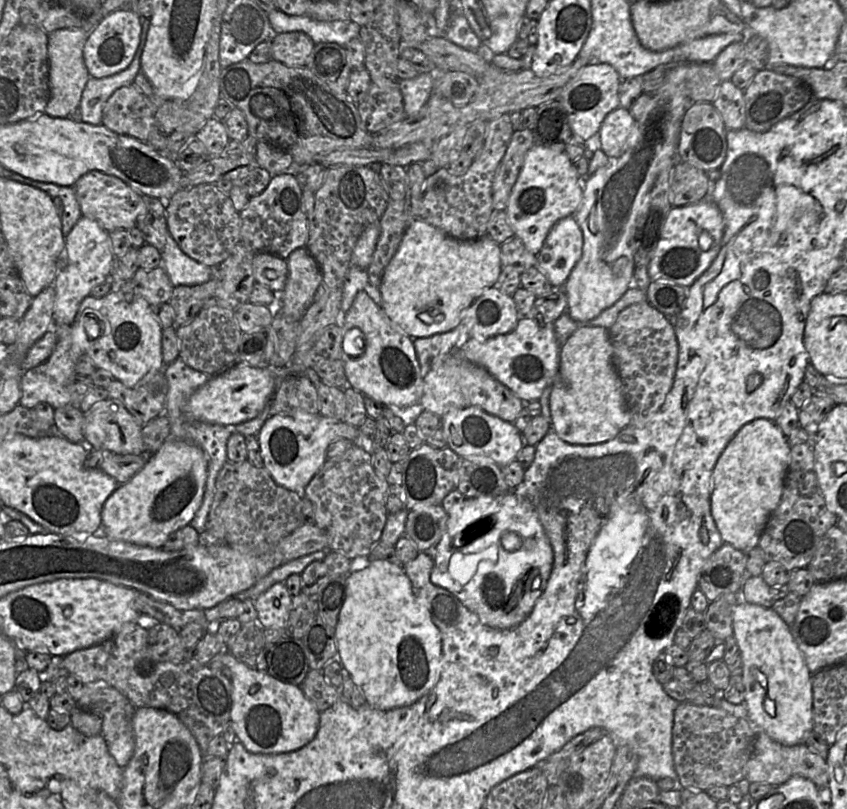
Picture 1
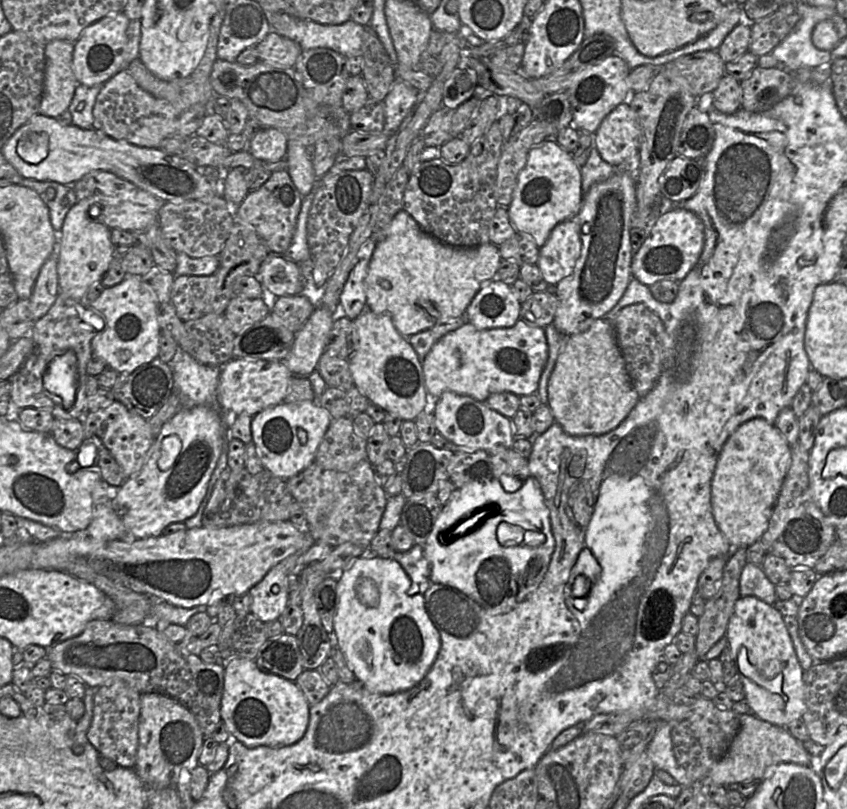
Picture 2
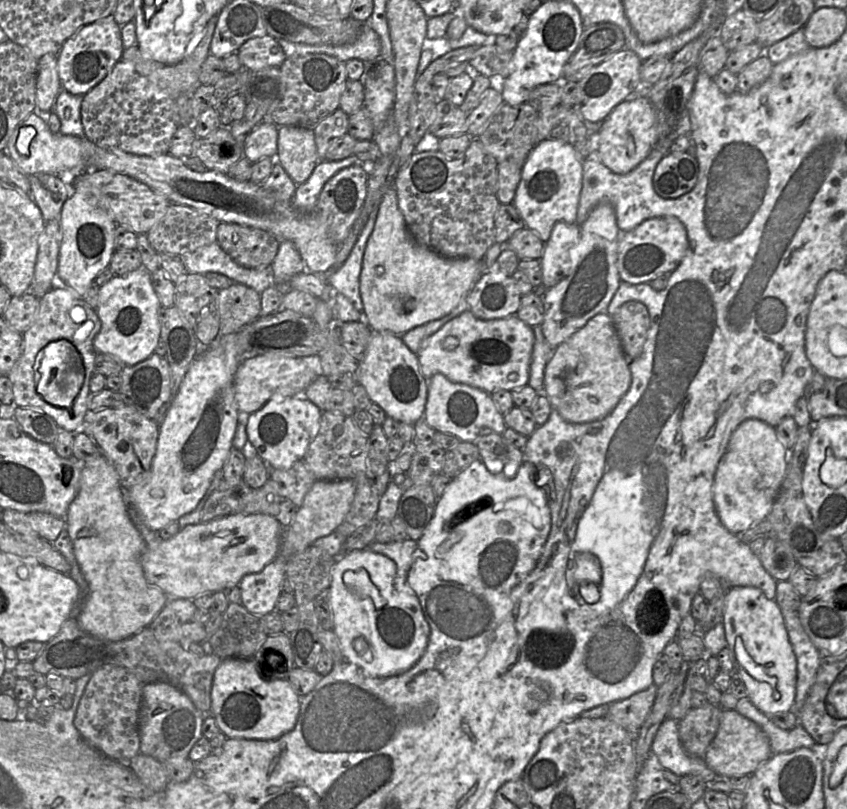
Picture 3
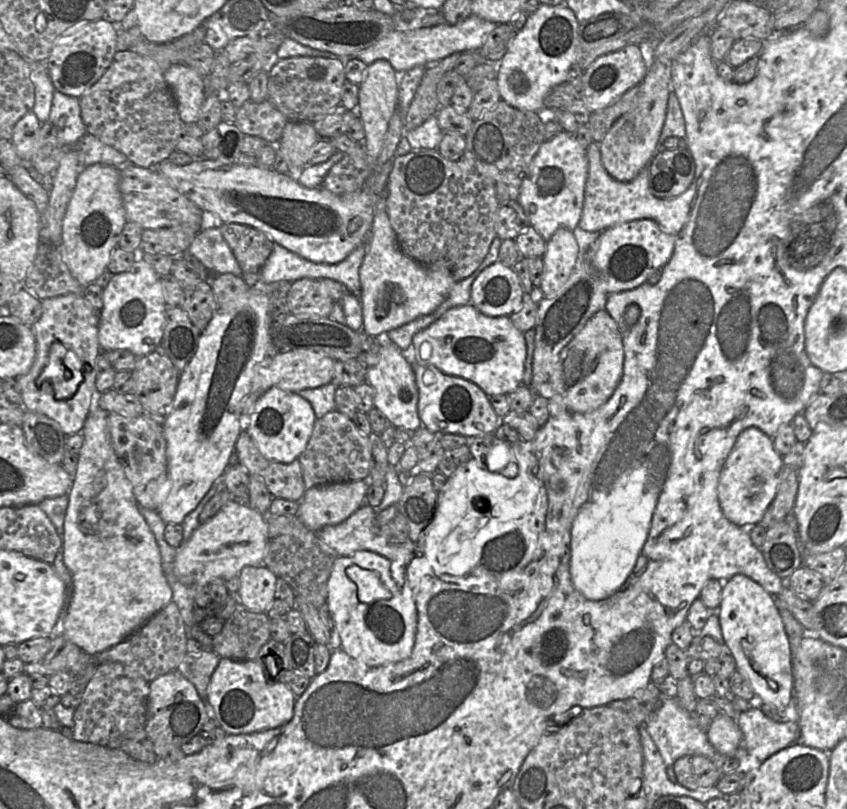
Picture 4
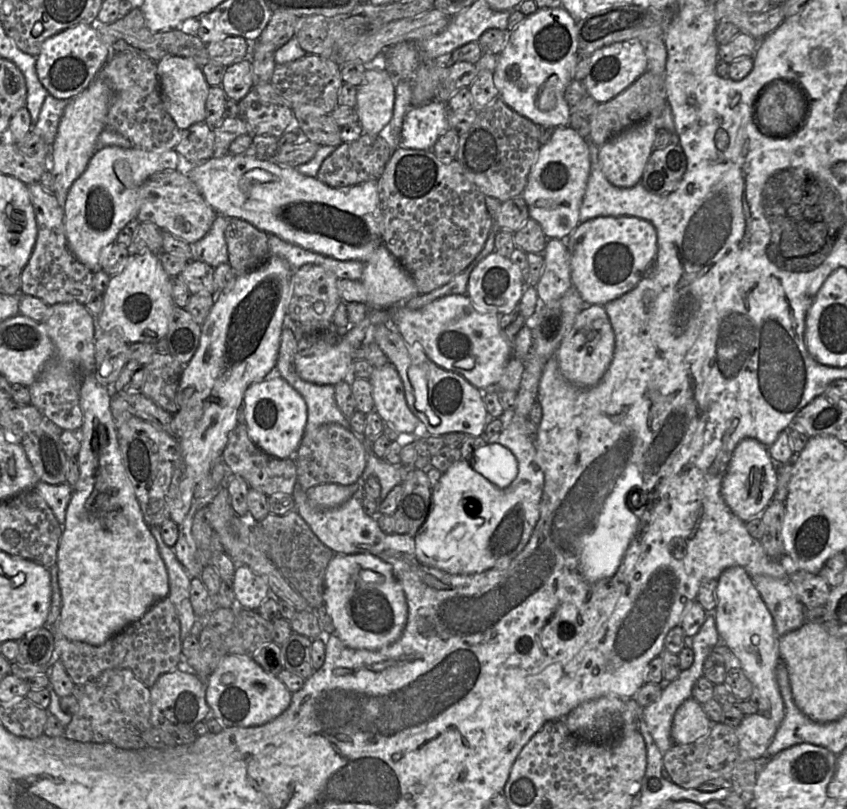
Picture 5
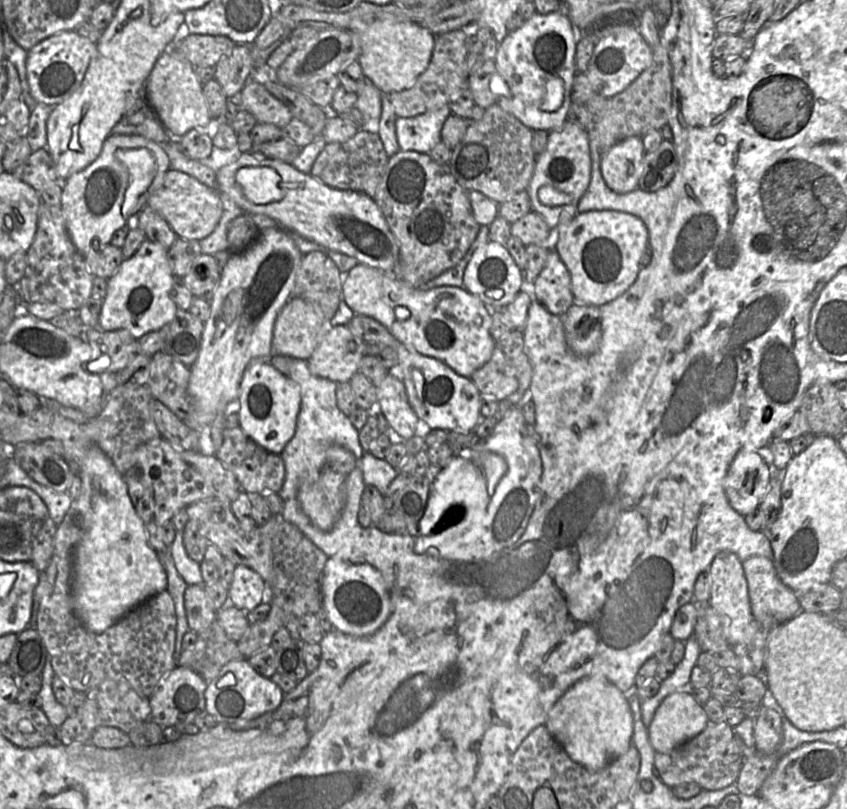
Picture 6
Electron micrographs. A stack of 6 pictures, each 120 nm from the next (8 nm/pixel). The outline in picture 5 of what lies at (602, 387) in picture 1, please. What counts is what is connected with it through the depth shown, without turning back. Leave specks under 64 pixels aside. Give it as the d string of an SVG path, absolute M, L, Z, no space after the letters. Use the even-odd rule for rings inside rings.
M586 305L563 338L555 357L562 375L569 382L590 388L597 385L605 375L613 359L614 348L614 332L605 308L602 305Z

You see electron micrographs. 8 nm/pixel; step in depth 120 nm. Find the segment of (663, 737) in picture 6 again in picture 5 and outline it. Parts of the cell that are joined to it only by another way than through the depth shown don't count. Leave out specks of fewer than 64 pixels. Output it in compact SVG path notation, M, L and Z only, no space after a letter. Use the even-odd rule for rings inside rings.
M691 697L676 710L671 737L677 745L694 743L710 731L711 723L703 711L702 705Z

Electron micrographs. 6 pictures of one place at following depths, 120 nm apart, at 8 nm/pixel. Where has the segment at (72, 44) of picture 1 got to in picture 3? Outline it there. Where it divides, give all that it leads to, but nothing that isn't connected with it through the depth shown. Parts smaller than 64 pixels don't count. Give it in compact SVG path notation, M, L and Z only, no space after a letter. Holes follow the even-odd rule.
M45 54L38 60L36 83L36 111L52 112L62 86L58 75L57 55Z

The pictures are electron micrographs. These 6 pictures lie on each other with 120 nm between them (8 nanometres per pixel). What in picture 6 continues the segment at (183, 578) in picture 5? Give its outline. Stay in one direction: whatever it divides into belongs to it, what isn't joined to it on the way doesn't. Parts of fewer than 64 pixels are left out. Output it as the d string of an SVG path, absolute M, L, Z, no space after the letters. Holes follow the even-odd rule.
M167 549L166 552L161 552L158 555L167 574L168 584L166 591L172 597L176 611L177 626L176 626L175 658L177 666L178 658L182 652L183 637L190 630L187 621L185 602L184 602L184 593L188 587L188 584L183 580L181 575L177 571L172 554L169 549Z

